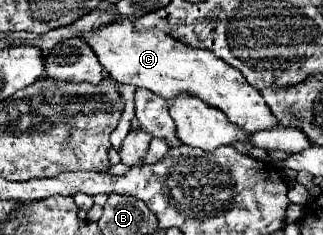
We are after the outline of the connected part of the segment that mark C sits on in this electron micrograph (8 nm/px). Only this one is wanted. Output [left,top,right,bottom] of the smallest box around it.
[81,20,279,132]

